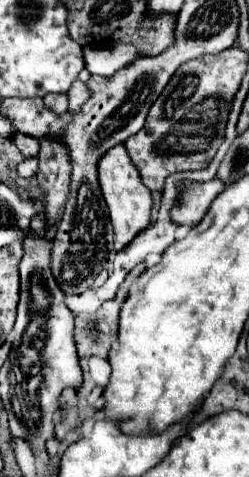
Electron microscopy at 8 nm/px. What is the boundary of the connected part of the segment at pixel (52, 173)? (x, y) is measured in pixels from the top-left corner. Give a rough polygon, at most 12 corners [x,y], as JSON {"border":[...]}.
{"border":[[59,137],[41,139],[37,179],[45,215],[67,201],[71,155]]}

